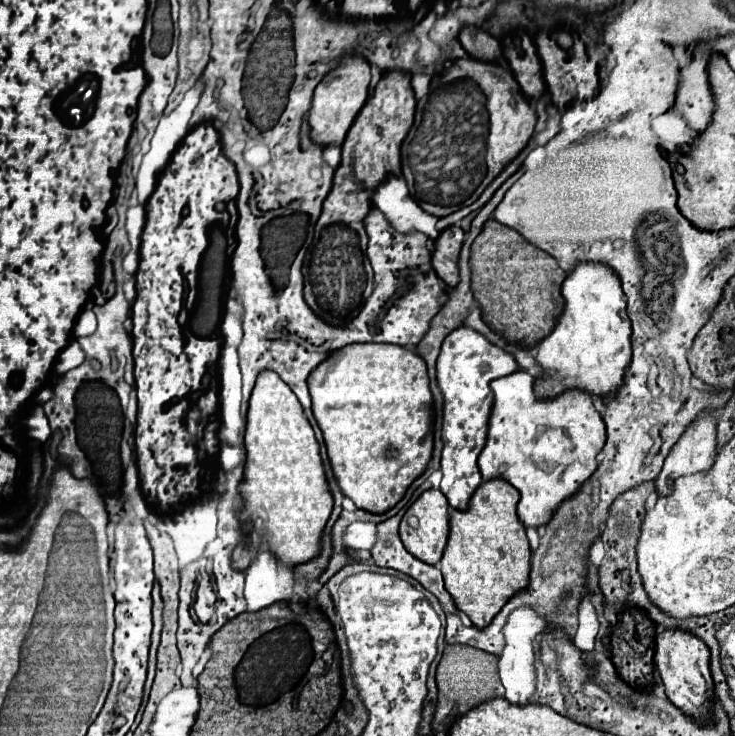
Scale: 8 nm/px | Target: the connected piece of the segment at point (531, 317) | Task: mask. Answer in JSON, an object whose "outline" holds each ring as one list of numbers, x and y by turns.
{"outline":[[491,217,471,245,469,265,473,297,483,311,483,319,507,341,523,341,525,345,535,345,539,343,539,337,545,337,551,331,551,323,555,323,555,317,563,309,563,297,559,295,559,289,565,279,565,271,549,253,543,253,519,233,515,233,515,229,507,229,507,225,501,225]]}

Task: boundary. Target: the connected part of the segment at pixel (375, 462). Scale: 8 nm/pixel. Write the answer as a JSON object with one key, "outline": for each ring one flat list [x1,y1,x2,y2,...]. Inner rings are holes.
{"outline":[[353,343,331,353,307,379,312,412,322,430,333,475,343,491,359,509,385,513,401,501,407,487,425,471,433,435,429,427,433,397,425,361,405,347,387,343]]}

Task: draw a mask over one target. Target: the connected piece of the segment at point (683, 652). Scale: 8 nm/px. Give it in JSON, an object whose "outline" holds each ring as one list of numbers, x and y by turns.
{"outline":[[663,629,655,639,655,667,661,673,669,701,683,713,695,719,709,719,713,695,713,679,709,671,709,649,707,645,685,629]]}

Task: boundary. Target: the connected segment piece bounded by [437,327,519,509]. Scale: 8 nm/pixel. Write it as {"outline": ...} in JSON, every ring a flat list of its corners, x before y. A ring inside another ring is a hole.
{"outline":[[457,327,451,331,437,359,437,383,443,393,443,451,441,451,441,491,445,493,453,509,467,509,469,497,481,483,481,473,477,467,477,457,485,445,487,423,493,405,493,393,489,383,497,377,505,377,519,369,515,359,497,345,491,345,481,333,475,333,467,327]]}

